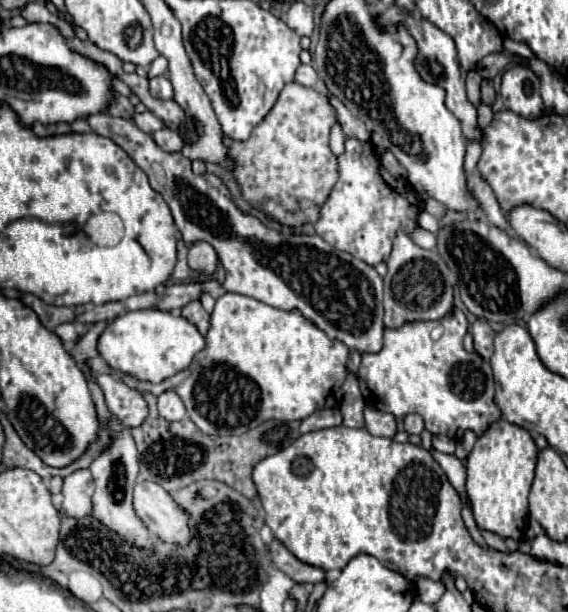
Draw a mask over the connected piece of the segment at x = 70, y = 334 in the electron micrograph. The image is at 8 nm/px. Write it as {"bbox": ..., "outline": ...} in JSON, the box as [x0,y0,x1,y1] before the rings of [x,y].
{"bbox":[55,323,77,343],"outline":[[[61,323],[61,325],[57,325],[55,327],[55,333],[61,337],[61,341],[65,341],[65,343],[73,343],[73,341],[77,341],[77,331],[75,331],[75,325],[73,323]]]}

